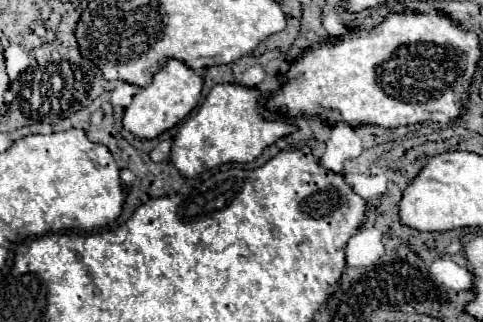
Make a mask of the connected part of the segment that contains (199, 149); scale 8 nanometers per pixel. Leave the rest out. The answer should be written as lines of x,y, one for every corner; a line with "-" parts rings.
215,84
211,92
207,94
205,102
199,106
195,114
191,114
181,130
175,136
175,144
171,150
171,164
185,176
195,178
197,174
227,164
227,162
253,162
261,156
261,152
277,142
277,138
283,138
287,134
293,134
297,130
291,122
281,120
265,120
259,114
259,96
261,92
257,88
247,88
241,84

